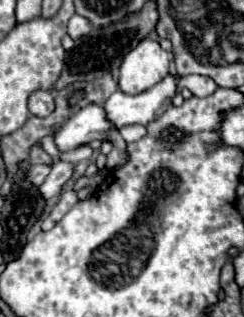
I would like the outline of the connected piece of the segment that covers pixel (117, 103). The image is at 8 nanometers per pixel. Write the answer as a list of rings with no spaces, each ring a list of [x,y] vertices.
[[[167,75],[161,83],[153,85],[141,95],[125,95],[121,91],[115,91],[103,103],[103,109],[109,121],[117,125],[117,129],[137,123],[153,123],[171,105],[171,99],[175,95],[175,83],[177,79],[173,75]]]

